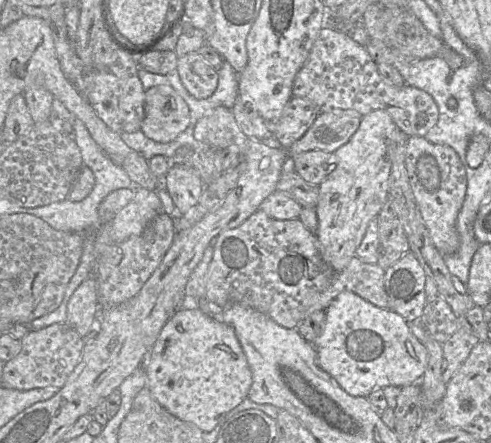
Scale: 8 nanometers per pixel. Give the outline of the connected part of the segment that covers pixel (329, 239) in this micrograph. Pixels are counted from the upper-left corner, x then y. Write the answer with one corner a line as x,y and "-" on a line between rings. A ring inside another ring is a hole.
375,110
362,116
359,128
351,139
338,148
335,169
318,186
319,195
315,205
317,212
316,238
321,248
323,259
335,270
344,269
355,256
367,231
369,223
377,218
386,201
388,200
388,179
391,172
392,144
399,136
398,127
392,118
381,110

